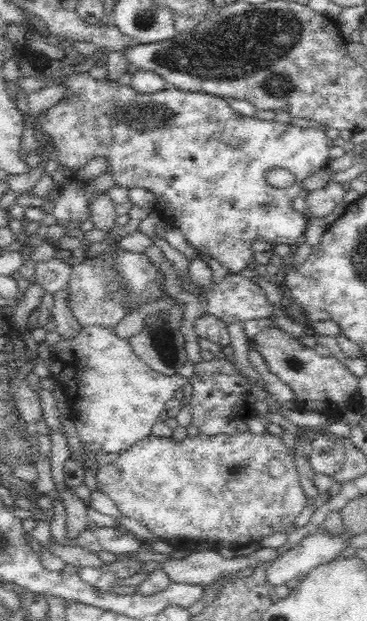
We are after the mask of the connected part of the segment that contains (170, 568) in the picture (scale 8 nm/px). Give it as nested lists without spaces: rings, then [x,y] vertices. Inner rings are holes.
[[[261,547],[253,554],[233,558],[224,558],[214,550],[192,552],[185,558],[161,561],[161,570],[168,574],[172,583],[208,586],[218,577],[272,562],[278,551],[283,551],[283,548]]]

